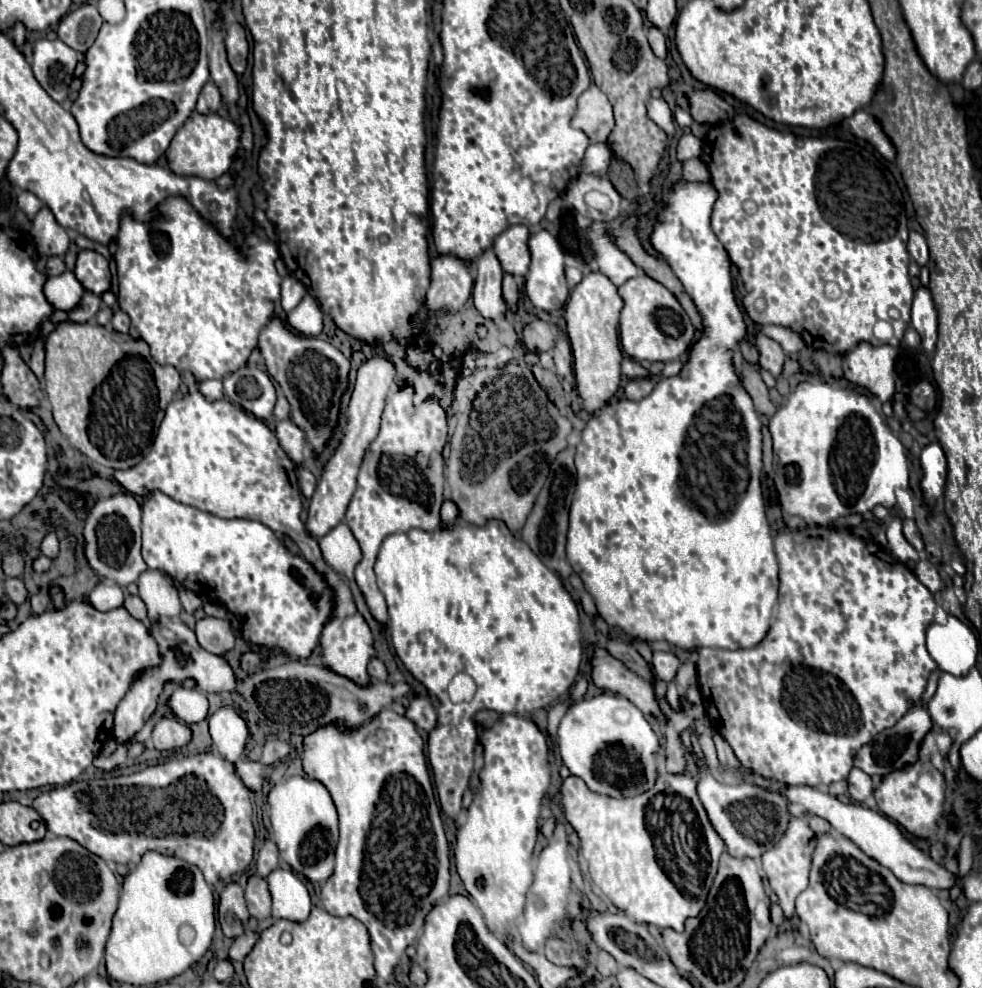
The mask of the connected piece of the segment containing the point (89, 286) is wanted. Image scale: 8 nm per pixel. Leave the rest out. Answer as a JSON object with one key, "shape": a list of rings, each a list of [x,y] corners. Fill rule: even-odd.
{"shape":[[[81,251],[77,255],[75,275],[81,281],[81,285],[87,291],[93,291],[95,295],[103,295],[111,289],[109,261],[95,251]]]}

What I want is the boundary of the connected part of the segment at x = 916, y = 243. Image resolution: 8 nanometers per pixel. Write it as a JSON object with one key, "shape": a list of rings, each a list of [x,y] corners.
{"shape":[[[911,233],[909,235],[909,243],[907,243],[907,251],[911,255],[911,259],[919,265],[919,267],[925,267],[927,261],[929,261],[929,249],[927,249],[927,243],[925,243],[925,237],[919,235],[919,233]]]}

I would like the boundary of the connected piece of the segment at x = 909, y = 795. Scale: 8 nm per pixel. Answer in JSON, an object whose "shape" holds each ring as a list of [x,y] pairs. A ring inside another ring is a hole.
{"shape":[[[935,729],[925,737],[925,743],[921,747],[921,755],[919,755],[919,761],[913,763],[913,765],[907,765],[905,769],[901,771],[895,771],[895,773],[889,773],[885,775],[881,787],[875,789],[875,799],[877,799],[877,805],[879,809],[893,821],[897,821],[901,827],[905,827],[909,833],[915,833],[919,837],[925,837],[925,839],[935,839],[937,837],[937,821],[943,813],[943,799],[945,799],[945,783],[943,783],[943,775],[933,769],[931,765],[931,755],[933,753],[947,753],[951,745],[951,739],[949,735],[943,735],[943,733],[937,733]]]}

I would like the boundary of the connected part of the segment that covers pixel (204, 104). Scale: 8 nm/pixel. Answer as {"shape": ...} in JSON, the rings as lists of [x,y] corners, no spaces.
{"shape":[[[209,79],[199,95],[199,101],[197,101],[197,111],[199,113],[217,113],[223,105],[223,99],[221,99],[221,91],[219,87],[213,83],[213,79]]]}

